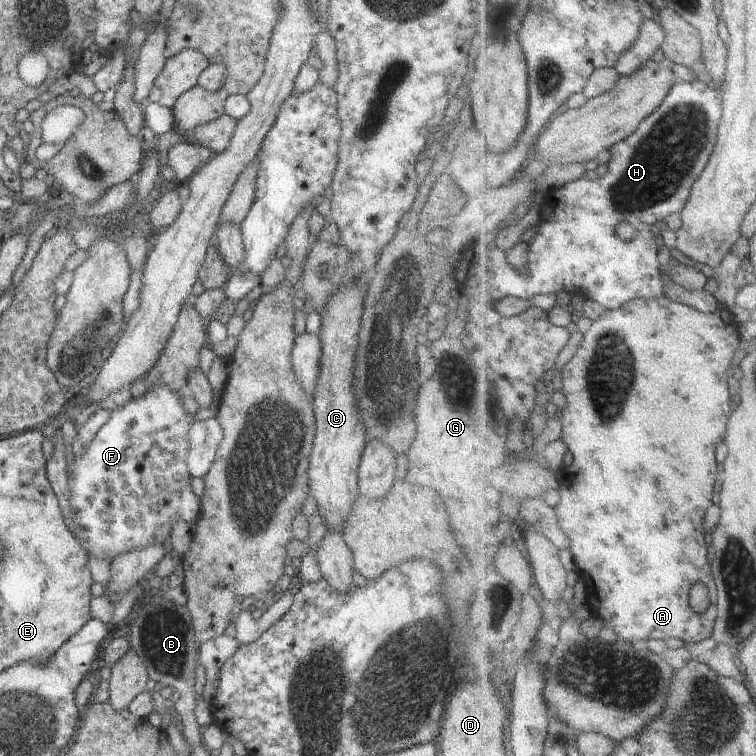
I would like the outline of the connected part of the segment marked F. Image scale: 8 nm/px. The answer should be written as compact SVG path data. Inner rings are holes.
M160 384L160 386L152 386L152 390L148 390L146 394L142 394L140 398L131 398L122 407L110 411L108 422L104 422L104 426L100 426L98 434L92 438L92 442L88 442L88 446L84 446L84 450L80 454L71 456L72 463L66 466L66 482L68 482L68 514L72 514L72 522L76 526L76 530L70 532L78 541L78 544L86 551L87 556L92 554L92 558L108 558L110 564L114 562L116 556L120 554L128 554L132 550L140 550L146 546L154 546L160 544L163 546L165 540L170 538L174 531L175 524L180 520L180 504L182 504L182 488L190 483L191 475L188 472L186 464L186 455L190 442L187 436L190 434L192 424L195 423L195 416L188 414L182 404L182 396L174 394L168 386Z

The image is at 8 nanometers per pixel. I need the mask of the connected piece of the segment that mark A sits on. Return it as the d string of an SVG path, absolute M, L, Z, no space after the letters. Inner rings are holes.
M667 296L662 298L636 298L622 308L604 312L594 320L591 329L584 334L586 340L578 353L563 370L563 393L567 397L567 408L563 416L563 438L574 458L574 476L570 476L570 486L560 487L561 501L555 507L558 523L569 538L571 552L574 555L576 572L586 581L589 592L588 606L595 616L614 626L615 632L624 642L638 640L668 640L668 638L686 638L688 642L702 642L714 636L716 618L718 618L718 586L713 571L713 547L706 538L708 511L714 506L714 492L721 485L723 473L718 470L716 452L720 442L726 438L726 428L730 422L730 380L728 370L736 363L736 354L740 350L740 336L736 325L731 325L725 309L716 312L700 312L696 307L673 301ZM704 582L714 594L714 602L706 614L700 614L690 604L690 592L694 584Z

